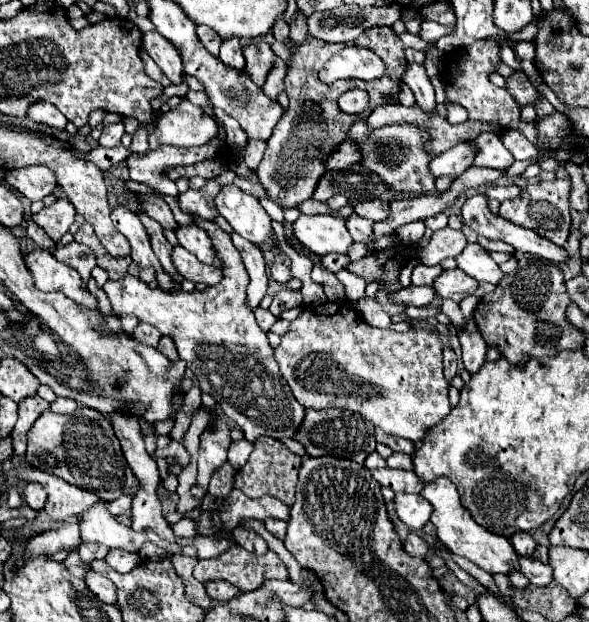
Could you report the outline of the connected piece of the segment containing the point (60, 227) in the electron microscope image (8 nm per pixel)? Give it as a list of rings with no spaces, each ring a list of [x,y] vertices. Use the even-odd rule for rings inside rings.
[[[60,198],[60,200],[56,200],[52,206],[42,208],[38,214],[32,214],[32,220],[34,220],[54,242],[58,242],[58,240],[68,232],[70,224],[74,222],[74,216],[76,216],[74,206],[72,206],[66,198]]]

